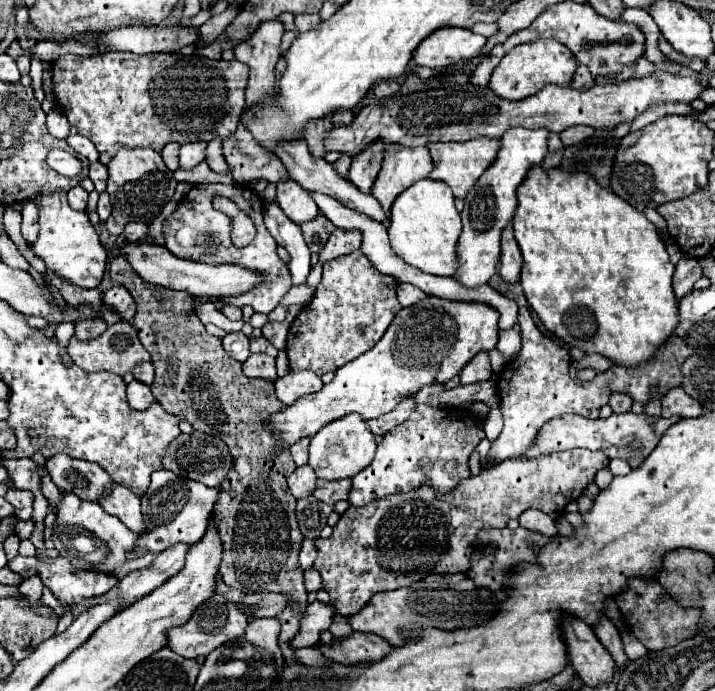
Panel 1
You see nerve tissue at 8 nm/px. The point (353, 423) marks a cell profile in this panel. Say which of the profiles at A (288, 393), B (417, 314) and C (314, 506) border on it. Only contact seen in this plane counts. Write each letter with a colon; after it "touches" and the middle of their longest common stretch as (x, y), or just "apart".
A: apart
B: touches (340, 417)
C: apart

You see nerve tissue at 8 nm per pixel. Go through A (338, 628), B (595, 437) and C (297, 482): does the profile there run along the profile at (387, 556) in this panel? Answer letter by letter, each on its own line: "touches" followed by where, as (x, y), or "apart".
A: touches (341, 614)
B: touches (564, 450)
C: apart

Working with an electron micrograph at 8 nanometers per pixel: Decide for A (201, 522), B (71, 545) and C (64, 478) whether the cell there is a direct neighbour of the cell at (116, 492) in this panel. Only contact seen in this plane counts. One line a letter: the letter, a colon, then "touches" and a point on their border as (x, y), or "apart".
A: touches (142, 517)
B: touches (117, 518)
C: touches (105, 492)

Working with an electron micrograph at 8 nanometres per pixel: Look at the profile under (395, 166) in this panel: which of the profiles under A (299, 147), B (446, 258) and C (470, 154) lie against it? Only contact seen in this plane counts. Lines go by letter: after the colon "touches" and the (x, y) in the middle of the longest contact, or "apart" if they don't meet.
A: touches (380, 204)
B: touches (401, 193)
C: touches (431, 160)

